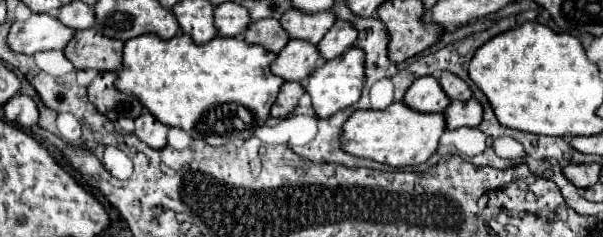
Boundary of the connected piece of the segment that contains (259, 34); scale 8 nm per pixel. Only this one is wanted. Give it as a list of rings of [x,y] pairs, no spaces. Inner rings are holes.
[[[265,18],[265,20],[251,22],[251,26],[247,26],[247,30],[243,32],[243,40],[249,44],[263,46],[267,52],[277,54],[279,50],[283,50],[289,38],[287,34],[283,34],[283,28],[279,26],[277,20]]]

